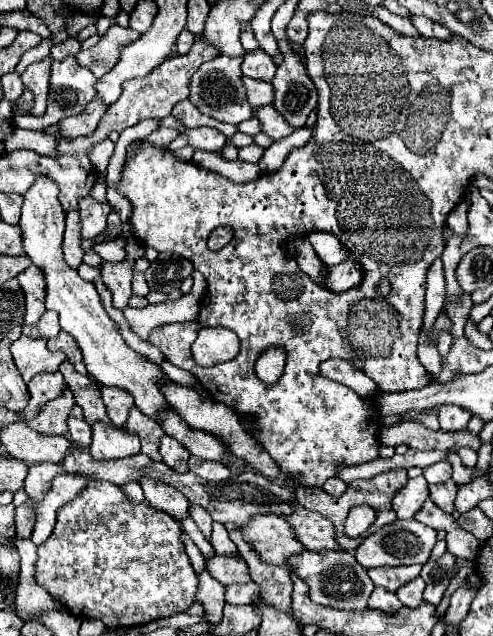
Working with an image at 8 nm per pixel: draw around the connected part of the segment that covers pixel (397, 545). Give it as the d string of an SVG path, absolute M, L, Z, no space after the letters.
M394 520L384 528L370 534L358 548L356 560L364 568L378 568L378 566L402 566L402 564L424 564L436 544L436 530L424 526L416 520Z

